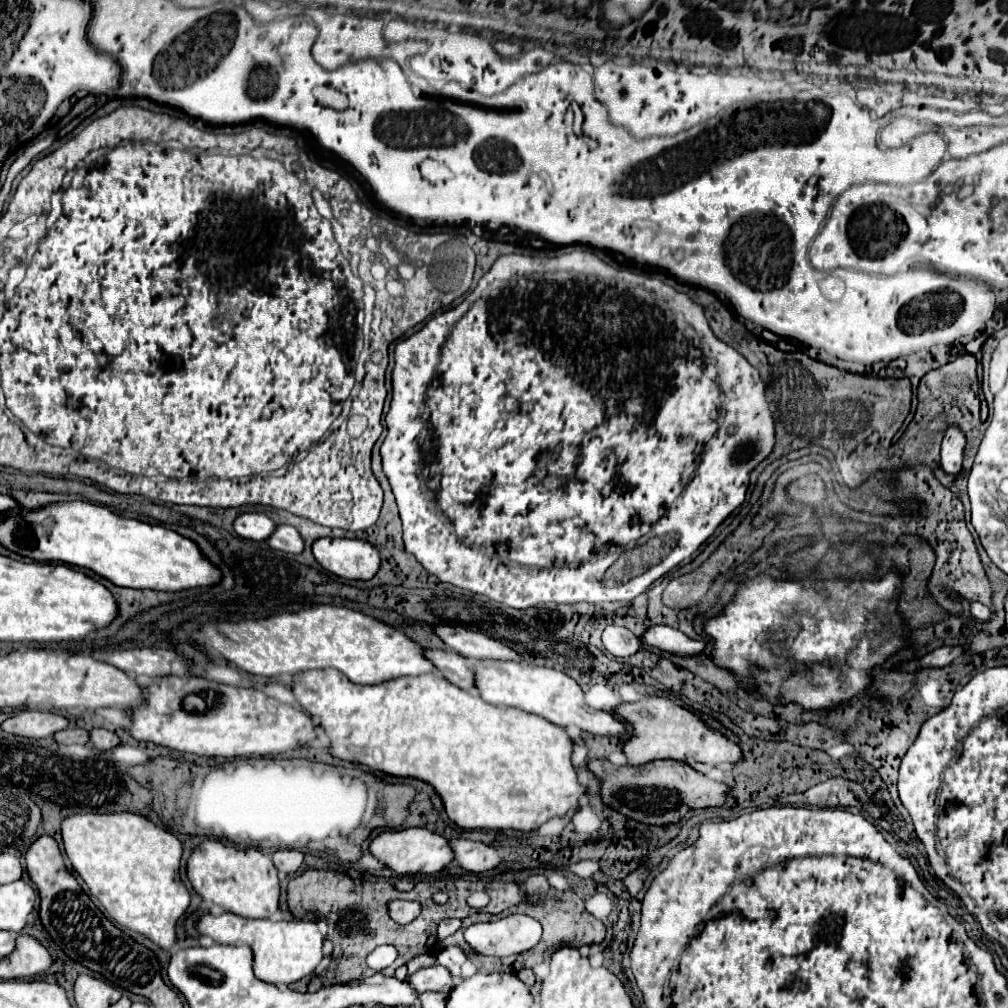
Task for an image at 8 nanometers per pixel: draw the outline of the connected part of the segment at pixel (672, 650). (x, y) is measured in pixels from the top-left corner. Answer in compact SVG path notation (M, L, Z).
M649 626L641 636L639 636L643 646L651 646L655 650L681 656L681 658L693 658L699 656L705 650L705 642L693 640L681 630L675 630L671 626Z

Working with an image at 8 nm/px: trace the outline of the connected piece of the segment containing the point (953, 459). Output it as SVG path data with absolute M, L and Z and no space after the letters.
M949 424L945 430L945 438L941 444L941 466L949 474L957 474L961 470L965 450L965 434L957 424Z

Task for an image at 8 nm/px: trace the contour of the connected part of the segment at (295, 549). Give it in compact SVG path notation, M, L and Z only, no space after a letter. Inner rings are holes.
M287 524L275 526L273 536L269 536L267 544L273 550L281 550L281 552L289 552L289 554L301 554L303 552L303 538L299 536L299 532L293 526L287 526Z

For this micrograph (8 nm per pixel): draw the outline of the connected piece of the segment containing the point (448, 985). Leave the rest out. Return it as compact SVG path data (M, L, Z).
M439 964L429 966L429 968L423 968L423 970L415 972L413 976L407 976L407 980L413 984L413 988L419 994L423 994L427 990L449 994L451 988L455 986L453 984L453 978L451 978L451 972L447 968L441 968Z

